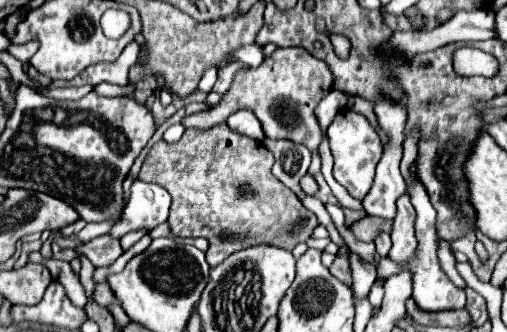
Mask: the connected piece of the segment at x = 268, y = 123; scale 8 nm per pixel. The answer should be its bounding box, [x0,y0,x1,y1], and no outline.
[183,48,333,152]

